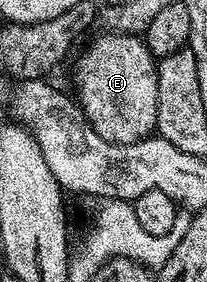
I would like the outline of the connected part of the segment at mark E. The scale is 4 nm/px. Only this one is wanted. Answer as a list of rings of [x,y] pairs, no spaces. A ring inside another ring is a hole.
[[[101,34],[78,62],[79,105],[85,120],[109,143],[133,144],[154,135],[157,126],[157,65],[144,39]]]

